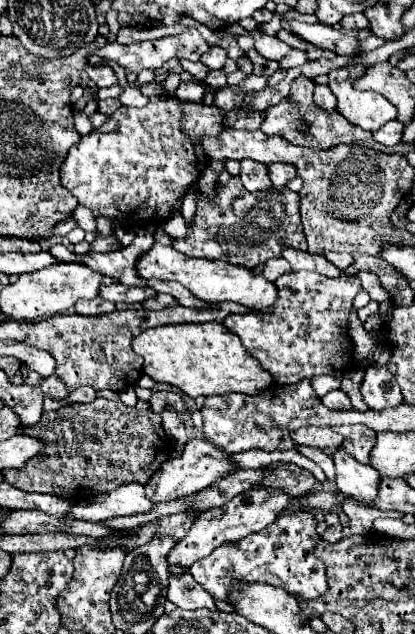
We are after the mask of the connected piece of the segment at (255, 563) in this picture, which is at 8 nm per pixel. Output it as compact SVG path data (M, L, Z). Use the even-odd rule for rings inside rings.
M287 512L273 524L269 524L263 532L255 532L235 544L215 548L211 556L199 560L199 564L193 564L189 572L207 592L211 592L213 598L219 598L223 602L229 602L227 594L231 592L231 584L239 578L245 582L281 586L293 596L313 600L327 592L323 562L313 556L317 540L319 534L315 532L315 518L311 512Z

